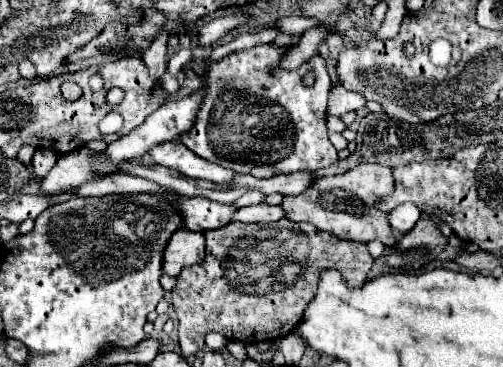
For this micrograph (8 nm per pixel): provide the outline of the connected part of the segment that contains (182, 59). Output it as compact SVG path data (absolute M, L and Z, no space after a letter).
M180 50L174 56L170 56L170 60L168 60L168 72L172 76L176 76L182 70L182 66L190 60L190 56L192 56L192 50Z

